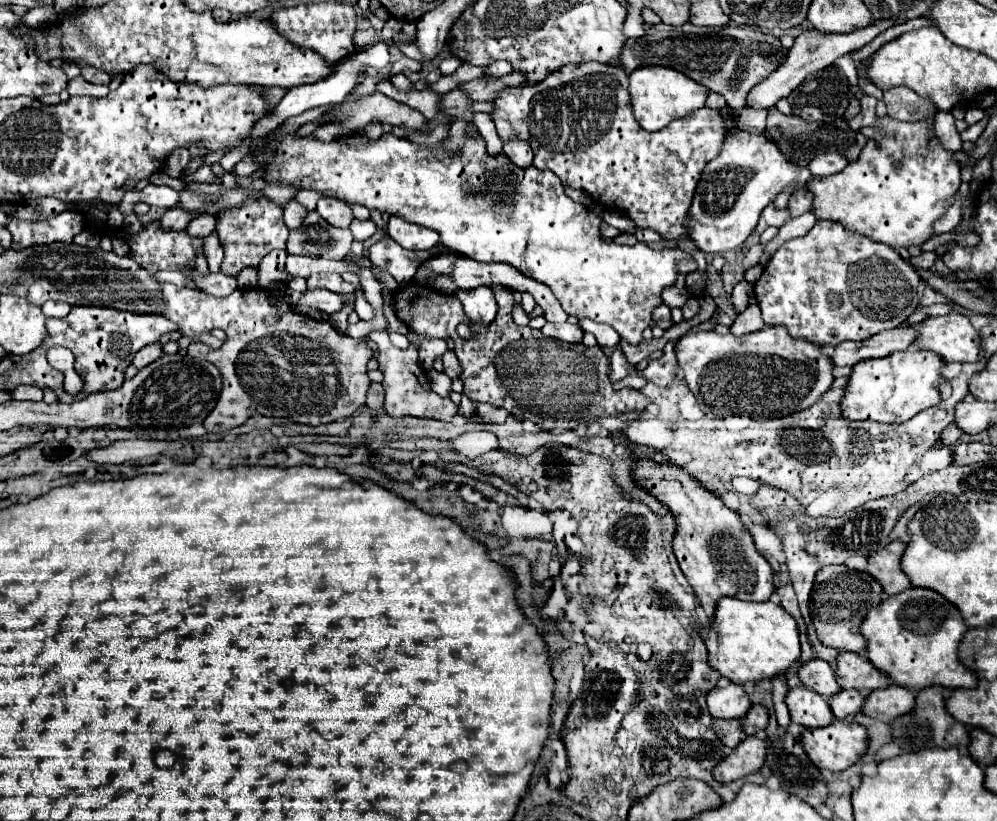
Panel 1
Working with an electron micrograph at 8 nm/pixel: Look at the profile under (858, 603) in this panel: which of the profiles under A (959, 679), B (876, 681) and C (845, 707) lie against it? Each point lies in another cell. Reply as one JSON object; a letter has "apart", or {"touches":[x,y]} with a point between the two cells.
{"A":{"touches":[863,619]},"B":{"touches":[851,651]},"C":"apart"}

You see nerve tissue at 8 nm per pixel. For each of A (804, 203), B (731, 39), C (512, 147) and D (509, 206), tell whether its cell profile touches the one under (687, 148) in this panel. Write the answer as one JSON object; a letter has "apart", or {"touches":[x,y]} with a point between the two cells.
{"A":"apart","B":{"touches":[624,69]},"C":{"touches":[525,142]},"D":{"touches":[551,172]}}

